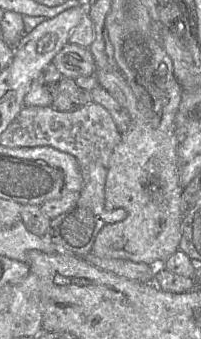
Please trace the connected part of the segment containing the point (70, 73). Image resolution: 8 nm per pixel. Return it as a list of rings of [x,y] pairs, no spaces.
[[[67,43],[53,58],[62,77],[75,79],[80,76],[93,76],[96,70],[94,58],[87,48]]]

